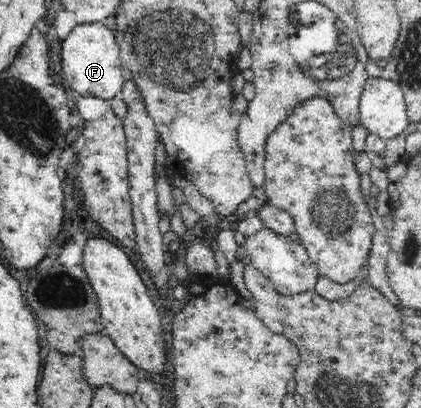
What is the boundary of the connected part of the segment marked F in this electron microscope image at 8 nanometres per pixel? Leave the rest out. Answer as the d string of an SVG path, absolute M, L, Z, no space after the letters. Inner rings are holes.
M104 22L76 25L62 40L61 53L64 86L79 92L79 96L94 96L111 101L112 97L123 88L125 66L120 55L120 46L116 41L114 31L110 30Z

